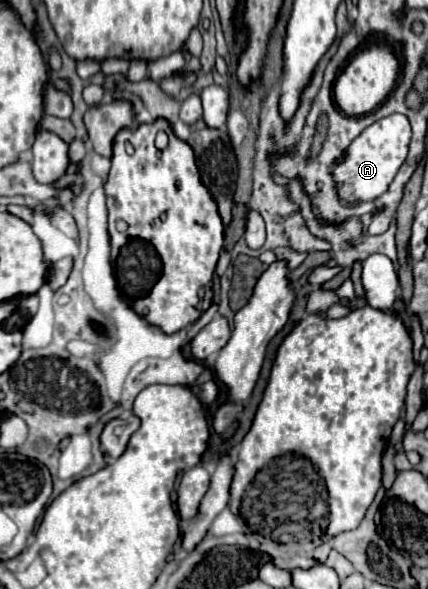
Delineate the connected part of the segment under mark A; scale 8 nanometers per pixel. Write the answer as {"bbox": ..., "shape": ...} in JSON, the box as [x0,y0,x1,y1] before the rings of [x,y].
{"bbox":[336,114,411,206],"shape":[[[390,114],[386,118],[376,120],[358,138],[354,138],[352,144],[346,148],[346,156],[342,158],[340,172],[336,176],[340,200],[348,206],[354,206],[358,202],[370,202],[384,194],[406,160],[411,136],[408,118],[402,114]]]}

